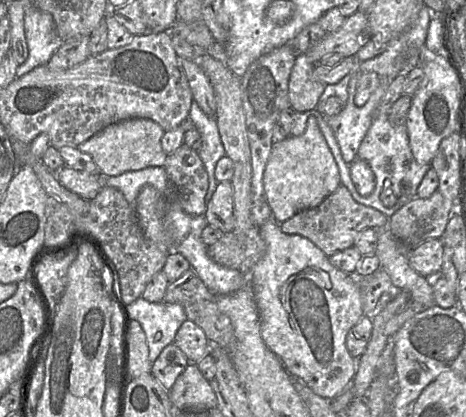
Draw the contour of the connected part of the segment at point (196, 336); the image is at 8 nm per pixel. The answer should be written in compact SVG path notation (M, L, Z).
M188 319L178 329L174 343L190 363L197 363L210 351L210 342L204 331Z

